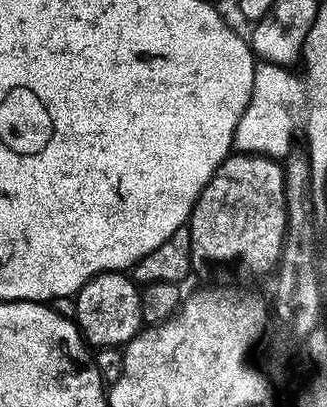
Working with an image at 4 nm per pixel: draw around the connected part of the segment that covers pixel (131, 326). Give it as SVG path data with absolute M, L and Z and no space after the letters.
M125 272L97 274L75 295L77 303L76 323L81 337L90 347L124 347L126 342L136 338L143 329L141 320L141 290L138 283Z

